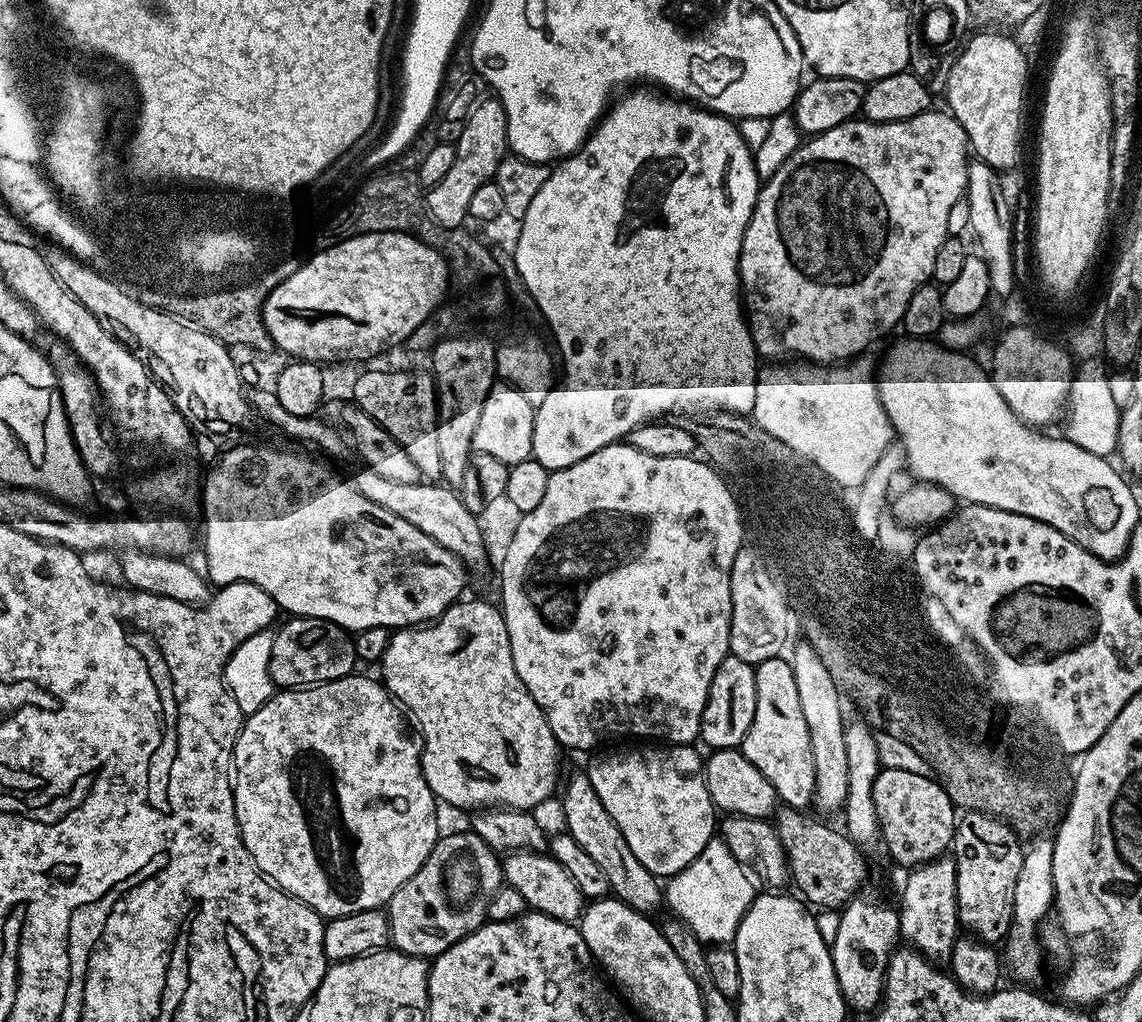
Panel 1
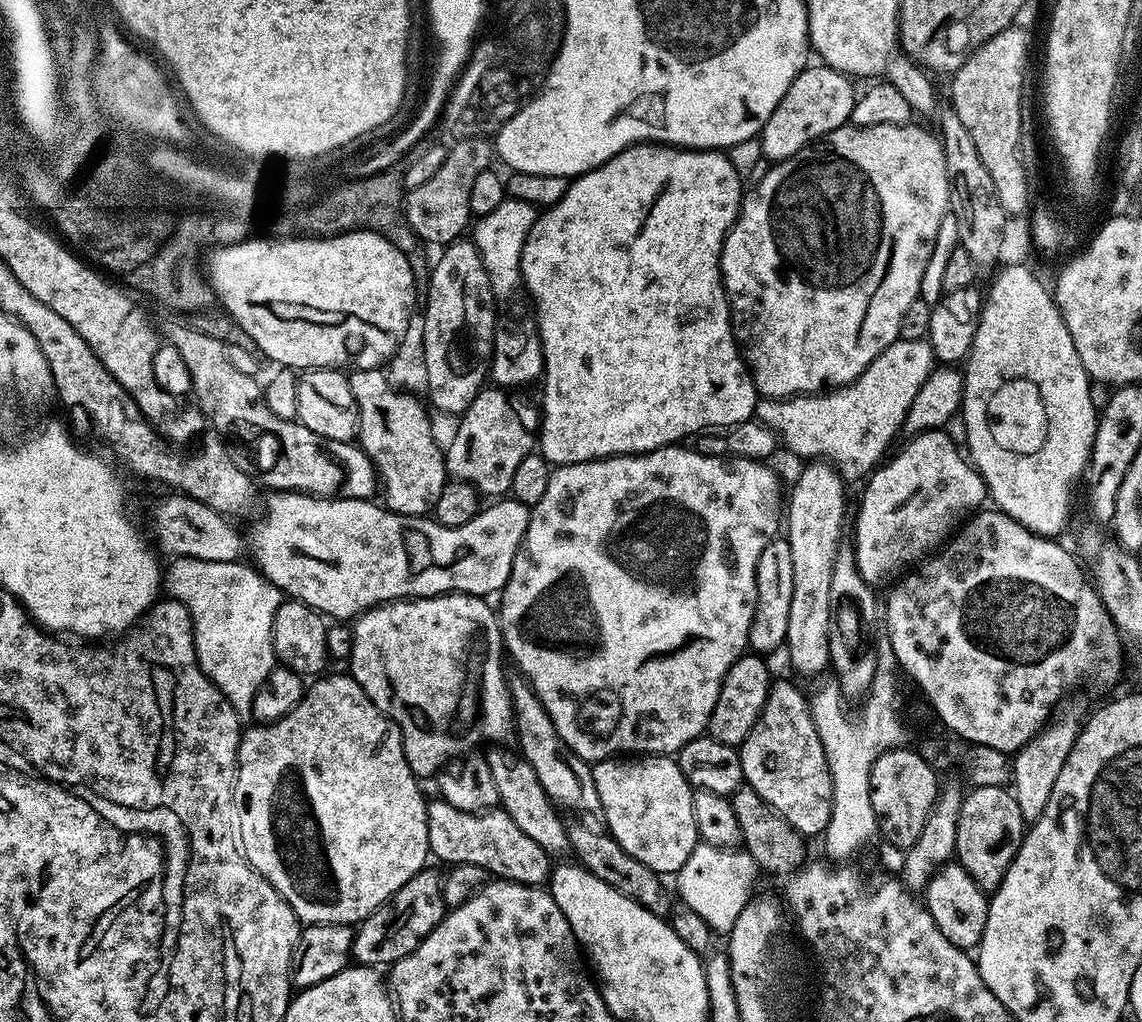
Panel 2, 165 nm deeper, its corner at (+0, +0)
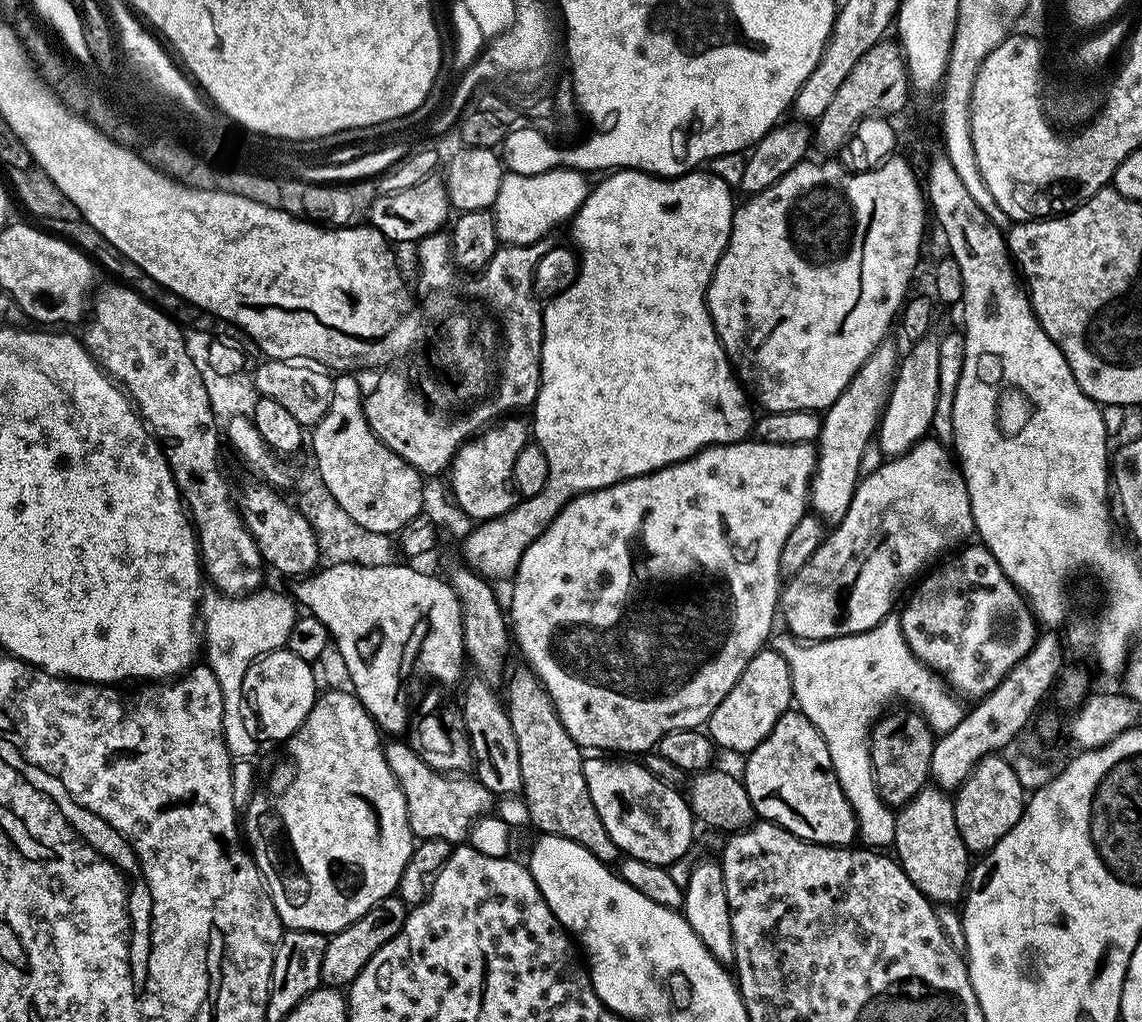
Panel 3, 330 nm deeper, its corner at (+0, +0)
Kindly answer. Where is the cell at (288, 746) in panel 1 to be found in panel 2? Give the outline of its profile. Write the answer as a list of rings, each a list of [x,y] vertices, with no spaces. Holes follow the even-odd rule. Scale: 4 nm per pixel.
[[[344,674],[344,676],[327,676],[328,675],[325,675],[323,678],[309,683],[301,700],[279,720],[268,723],[256,722],[253,723],[253,728],[245,727],[243,729],[240,737],[240,749],[236,752],[236,785],[234,786],[234,802],[232,803],[232,811],[236,813],[238,843],[243,851],[244,857],[247,858],[248,863],[252,865],[252,869],[257,872],[259,876],[266,878],[266,882],[270,882],[270,886],[274,886],[274,890],[278,890],[278,894],[282,898],[286,898],[286,902],[291,906],[294,910],[294,914],[301,922],[305,925],[351,924],[356,926],[359,925],[360,921],[365,920],[365,918],[371,914],[379,904],[385,904],[388,899],[411,878],[411,876],[415,876],[417,872],[421,871],[421,869],[427,865],[424,864],[427,860],[430,860],[430,853],[428,850],[428,805],[426,803],[426,796],[423,796],[423,794],[420,793],[421,781],[413,774],[410,770],[410,766],[406,762],[404,739],[400,733],[400,727],[398,727],[395,722],[385,714],[385,712],[378,710],[378,706],[374,706],[374,702],[366,693],[364,693],[362,686],[358,686],[358,682],[352,679],[351,675]]]

